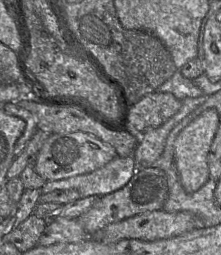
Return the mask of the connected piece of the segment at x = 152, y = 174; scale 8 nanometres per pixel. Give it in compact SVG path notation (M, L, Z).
M159 167L138 168L121 189L100 197L78 221L88 235L103 230L107 225L144 212L161 210L168 197L166 173Z

